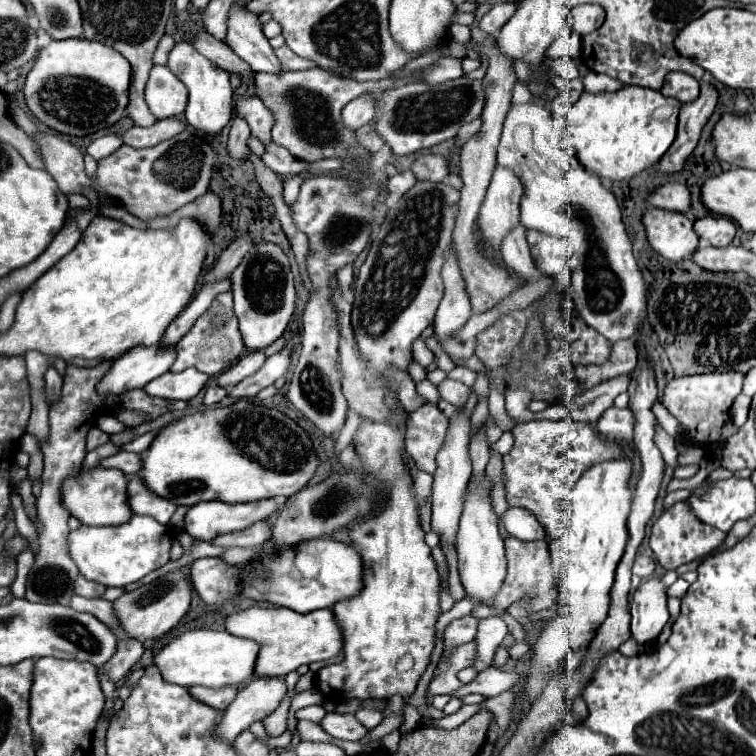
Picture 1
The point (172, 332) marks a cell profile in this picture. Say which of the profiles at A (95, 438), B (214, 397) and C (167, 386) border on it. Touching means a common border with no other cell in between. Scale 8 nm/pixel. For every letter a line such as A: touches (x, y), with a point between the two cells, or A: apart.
A: apart
B: apart
C: apart

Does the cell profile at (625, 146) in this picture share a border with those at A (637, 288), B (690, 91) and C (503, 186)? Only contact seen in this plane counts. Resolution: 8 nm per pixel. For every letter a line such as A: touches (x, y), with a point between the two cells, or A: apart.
A: touches (582, 166)
B: touches (670, 96)
C: apart

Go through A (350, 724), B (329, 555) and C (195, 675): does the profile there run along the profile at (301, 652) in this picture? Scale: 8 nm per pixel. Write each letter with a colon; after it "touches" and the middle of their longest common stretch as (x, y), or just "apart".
A: apart
B: touches (300, 612)
C: touches (250, 639)

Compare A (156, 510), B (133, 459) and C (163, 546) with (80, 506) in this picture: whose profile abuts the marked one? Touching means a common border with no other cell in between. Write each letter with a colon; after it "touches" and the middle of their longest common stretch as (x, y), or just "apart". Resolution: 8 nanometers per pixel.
A: touches (127, 496)
B: touches (114, 468)
C: touches (107, 526)

